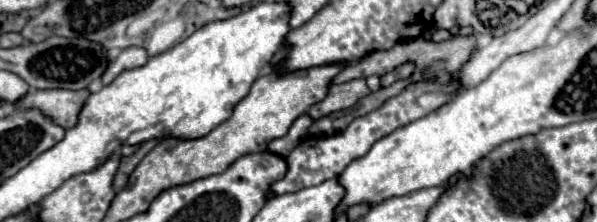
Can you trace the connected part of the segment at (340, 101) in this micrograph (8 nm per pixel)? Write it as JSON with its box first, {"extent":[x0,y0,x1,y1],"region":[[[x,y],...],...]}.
{"extent":[308,79,370,119],"region":[[[354,79],[354,81],[342,83],[342,85],[330,85],[328,97],[324,97],[320,103],[312,105],[308,113],[314,119],[320,119],[320,117],[326,117],[334,111],[352,109],[366,95],[370,95],[370,89],[364,79]]]}

